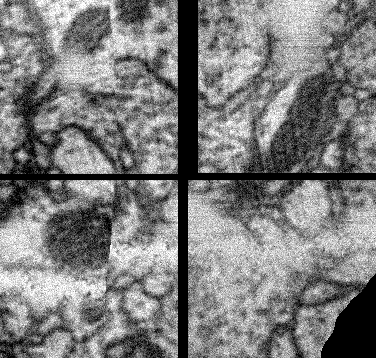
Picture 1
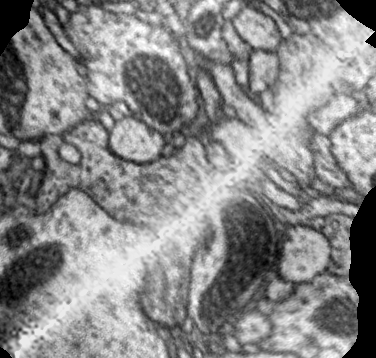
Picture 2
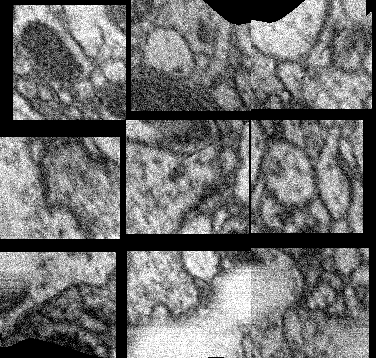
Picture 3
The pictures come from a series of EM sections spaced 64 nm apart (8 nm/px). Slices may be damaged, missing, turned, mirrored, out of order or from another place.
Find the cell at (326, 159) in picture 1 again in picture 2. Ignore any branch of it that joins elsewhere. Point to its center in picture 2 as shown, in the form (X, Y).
(280, 290)

